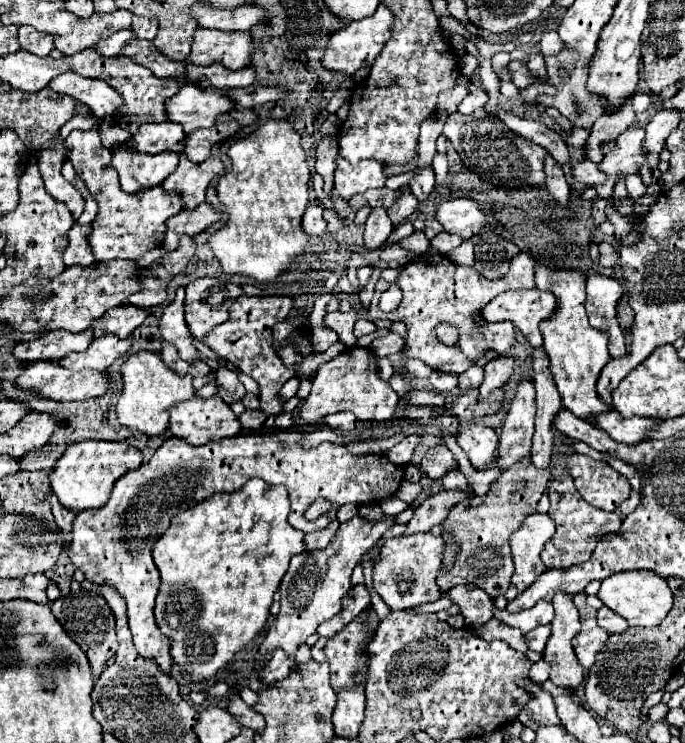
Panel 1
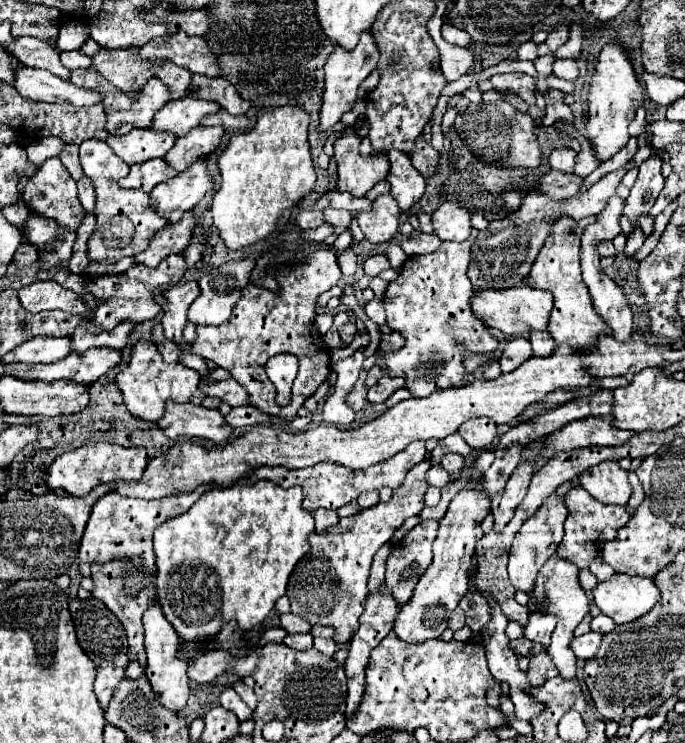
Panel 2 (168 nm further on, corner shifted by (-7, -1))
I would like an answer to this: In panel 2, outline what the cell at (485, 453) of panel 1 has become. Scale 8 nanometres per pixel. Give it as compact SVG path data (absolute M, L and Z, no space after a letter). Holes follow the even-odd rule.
M481 417L481 419L473 419L473 421L463 423L457 433L465 439L465 443L471 449L481 451L481 449L491 447L493 439L497 437L497 427L495 427L495 423L491 423L491 419Z

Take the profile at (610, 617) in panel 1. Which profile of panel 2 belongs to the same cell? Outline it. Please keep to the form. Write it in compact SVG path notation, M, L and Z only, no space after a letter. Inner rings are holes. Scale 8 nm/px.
M597 615L593 617L591 621L591 629L593 631L599 631L599 633L609 633L615 629L615 621L611 617L605 617L605 615Z

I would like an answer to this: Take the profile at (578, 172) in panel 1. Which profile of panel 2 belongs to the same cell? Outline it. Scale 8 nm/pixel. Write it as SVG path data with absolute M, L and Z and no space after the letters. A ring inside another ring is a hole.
M549 171L539 181L539 191L547 193L553 199L575 197L585 189L587 189L585 177L573 177L571 173L561 173L561 171Z

